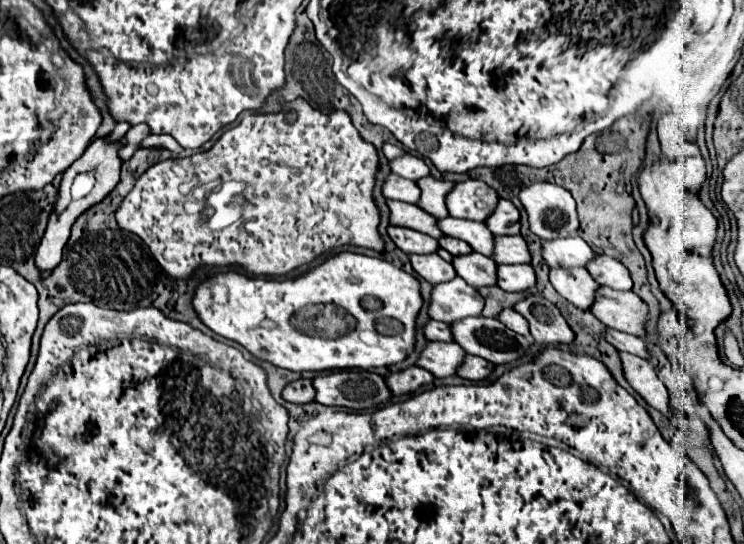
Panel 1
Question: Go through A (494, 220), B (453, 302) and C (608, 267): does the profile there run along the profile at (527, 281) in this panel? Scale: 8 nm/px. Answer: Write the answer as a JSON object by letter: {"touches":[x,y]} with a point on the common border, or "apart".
{"A":"apart","B":"apart","C":"apart"}

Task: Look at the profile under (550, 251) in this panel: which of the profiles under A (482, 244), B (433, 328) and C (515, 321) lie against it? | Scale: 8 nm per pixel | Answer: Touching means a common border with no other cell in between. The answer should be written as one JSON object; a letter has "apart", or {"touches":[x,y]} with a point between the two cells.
{"A":"apart","B":"apart","C":"apart"}

